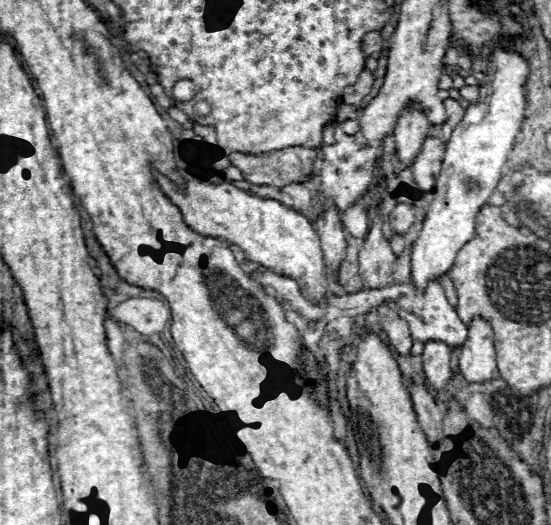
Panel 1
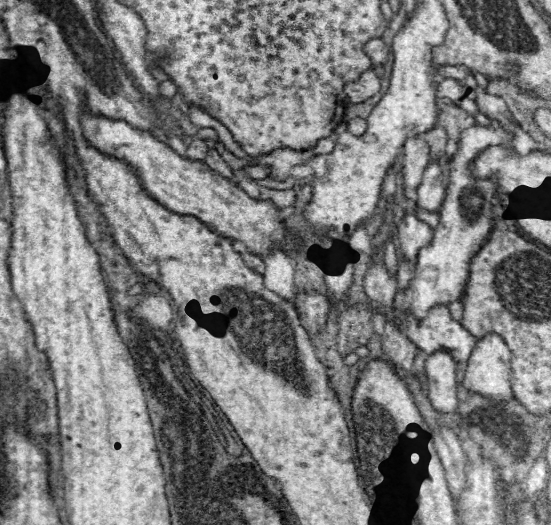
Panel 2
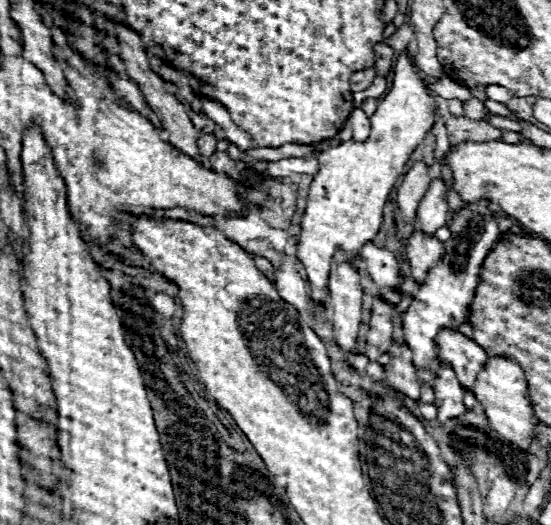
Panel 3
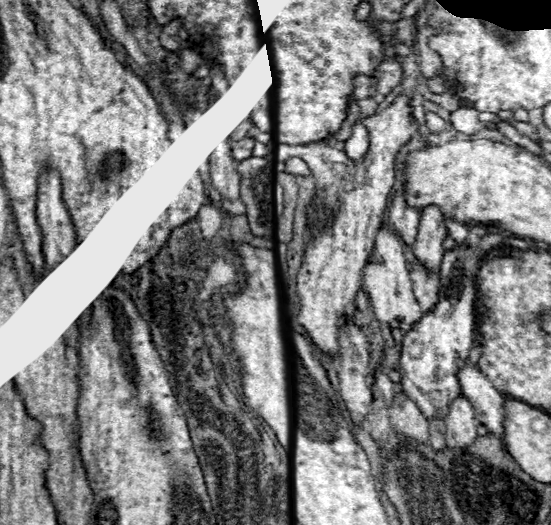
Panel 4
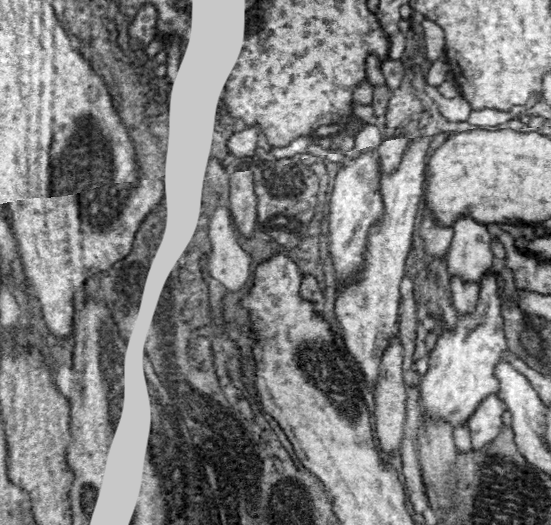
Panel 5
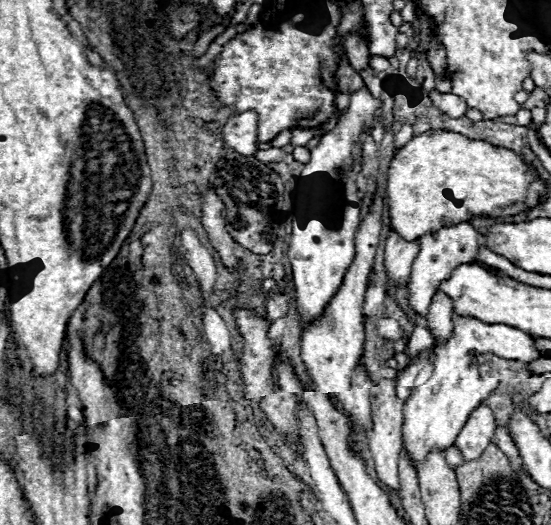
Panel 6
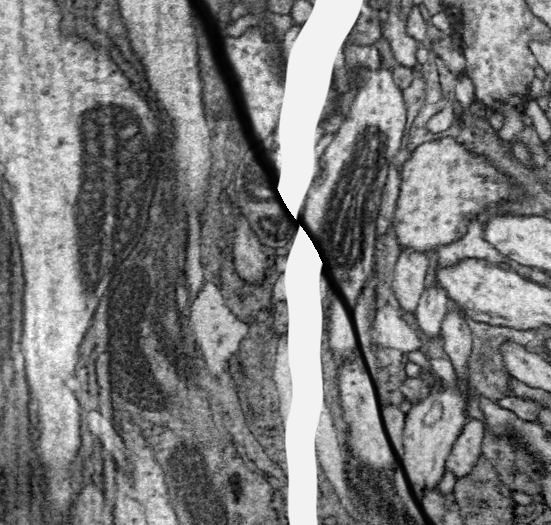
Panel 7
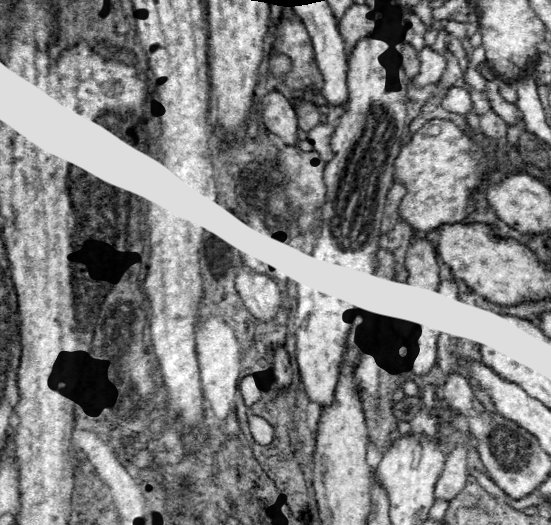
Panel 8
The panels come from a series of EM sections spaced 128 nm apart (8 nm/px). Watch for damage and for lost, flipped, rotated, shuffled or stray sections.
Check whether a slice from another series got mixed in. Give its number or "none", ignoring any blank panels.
none

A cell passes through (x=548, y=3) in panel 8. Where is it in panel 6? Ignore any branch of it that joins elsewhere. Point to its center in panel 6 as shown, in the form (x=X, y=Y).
(x=544, y=68)

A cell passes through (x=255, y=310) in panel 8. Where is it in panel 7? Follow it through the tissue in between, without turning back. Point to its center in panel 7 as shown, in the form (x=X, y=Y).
(x=252, y=266)

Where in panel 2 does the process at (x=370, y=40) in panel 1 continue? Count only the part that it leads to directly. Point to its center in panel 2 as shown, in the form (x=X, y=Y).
(x=376, y=49)

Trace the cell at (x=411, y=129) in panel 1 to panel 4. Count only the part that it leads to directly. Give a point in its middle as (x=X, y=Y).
(x=404, y=220)

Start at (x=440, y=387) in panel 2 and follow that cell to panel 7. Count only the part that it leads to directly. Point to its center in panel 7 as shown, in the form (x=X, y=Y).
(x=465, y=454)

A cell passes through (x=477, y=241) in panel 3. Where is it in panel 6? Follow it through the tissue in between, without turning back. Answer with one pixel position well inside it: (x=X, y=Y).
(x=445, y=393)

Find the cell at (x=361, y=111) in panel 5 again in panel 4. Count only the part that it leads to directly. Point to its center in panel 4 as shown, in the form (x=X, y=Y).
(x=357, y=193)

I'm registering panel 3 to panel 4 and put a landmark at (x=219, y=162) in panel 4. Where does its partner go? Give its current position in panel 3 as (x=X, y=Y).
(x=195, y=153)

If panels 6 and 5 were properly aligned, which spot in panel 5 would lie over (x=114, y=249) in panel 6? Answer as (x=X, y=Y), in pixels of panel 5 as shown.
(x=126, y=245)

